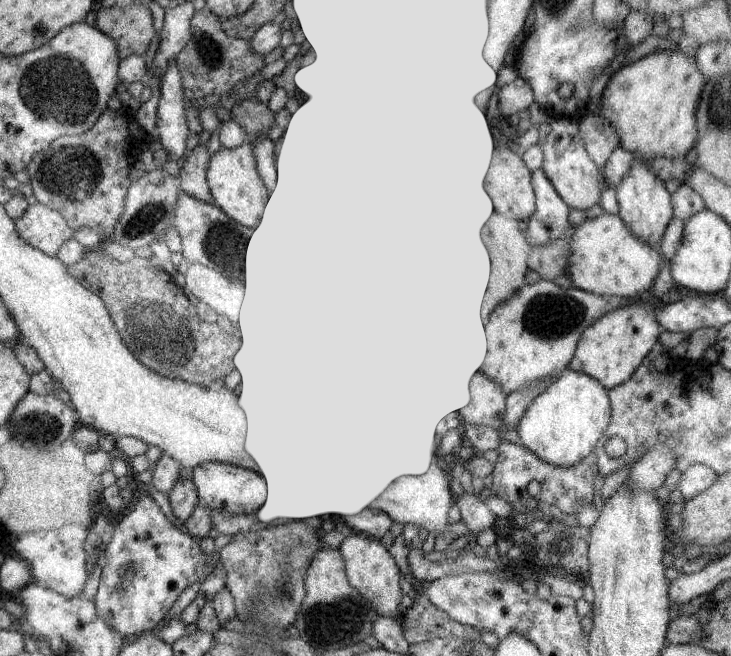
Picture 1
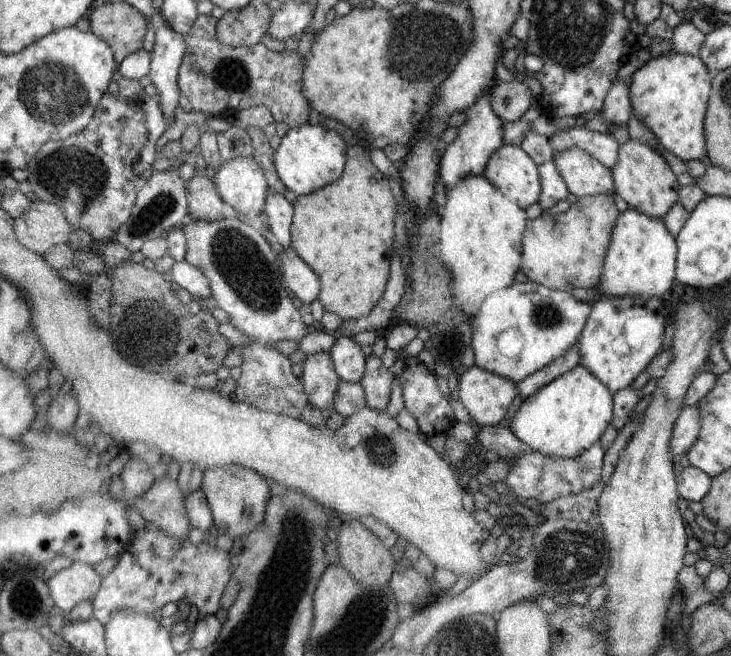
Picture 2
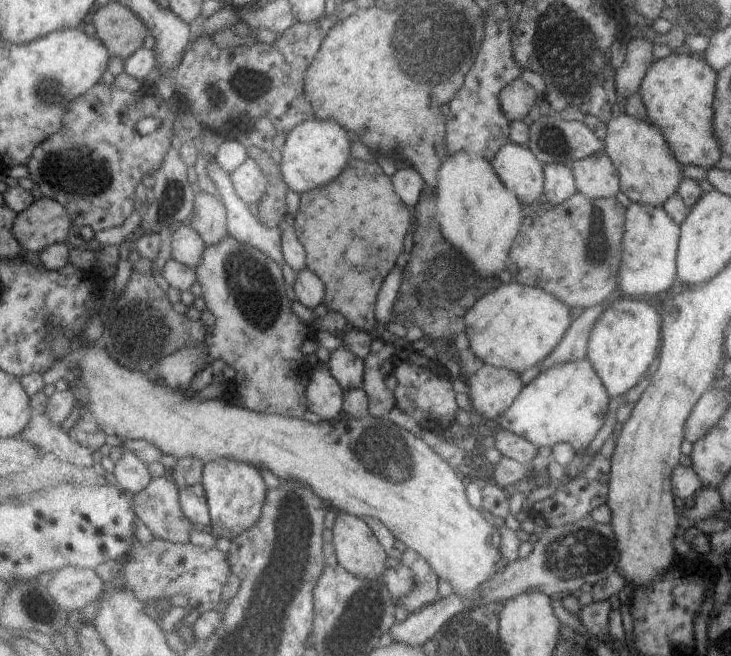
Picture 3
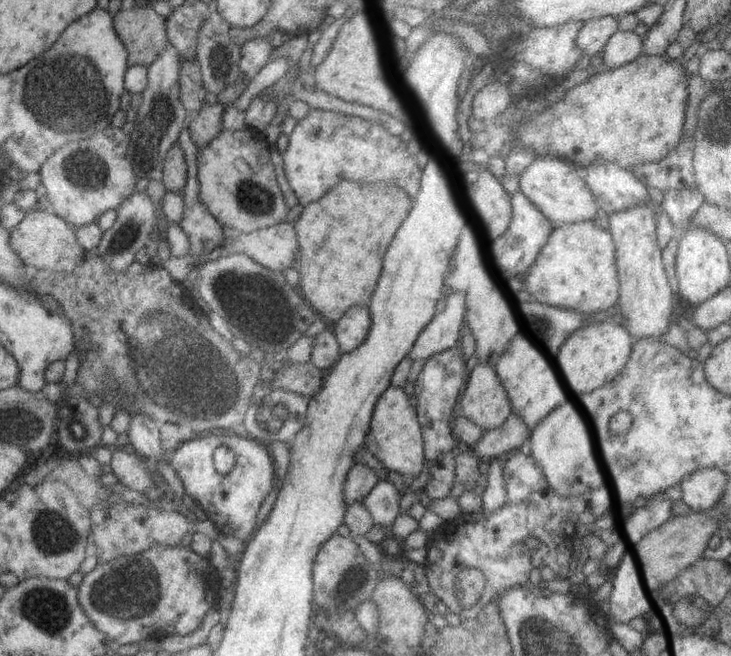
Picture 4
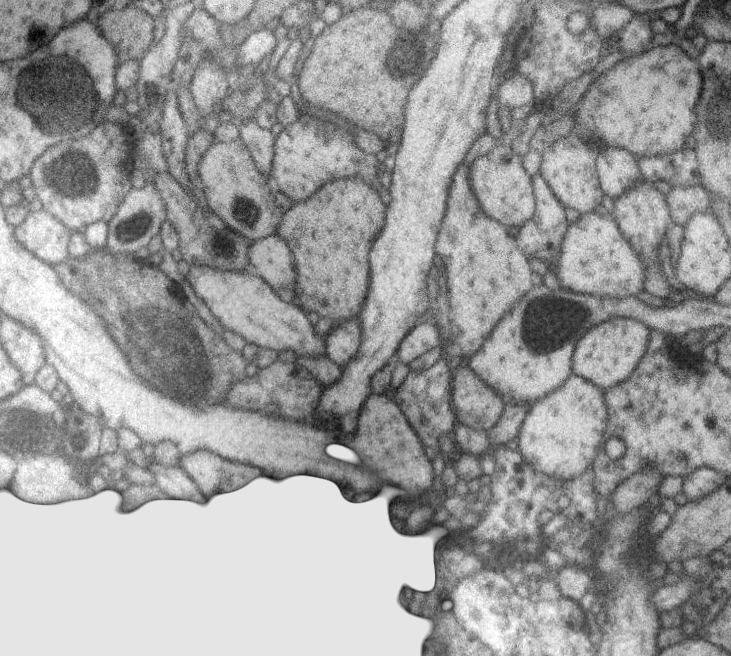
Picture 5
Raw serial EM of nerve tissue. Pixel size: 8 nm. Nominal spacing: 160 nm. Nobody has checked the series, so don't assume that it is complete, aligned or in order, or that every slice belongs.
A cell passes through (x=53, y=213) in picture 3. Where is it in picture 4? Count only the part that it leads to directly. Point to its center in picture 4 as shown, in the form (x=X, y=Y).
(x=44, y=241)

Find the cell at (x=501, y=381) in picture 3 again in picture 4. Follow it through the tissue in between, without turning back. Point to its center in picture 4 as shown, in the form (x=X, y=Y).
(x=484, y=401)

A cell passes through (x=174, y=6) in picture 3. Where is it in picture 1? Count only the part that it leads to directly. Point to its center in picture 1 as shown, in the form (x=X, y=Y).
(x=175, y=34)

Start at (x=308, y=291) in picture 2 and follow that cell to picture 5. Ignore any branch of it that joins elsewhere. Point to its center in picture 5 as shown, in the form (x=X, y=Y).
(x=269, y=256)

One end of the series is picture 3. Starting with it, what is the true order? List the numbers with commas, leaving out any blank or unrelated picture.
3, 2, 1, 5, 4

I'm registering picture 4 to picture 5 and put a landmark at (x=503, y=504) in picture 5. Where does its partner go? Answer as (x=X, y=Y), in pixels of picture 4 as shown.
(x=520, y=497)

